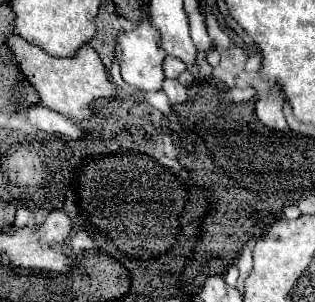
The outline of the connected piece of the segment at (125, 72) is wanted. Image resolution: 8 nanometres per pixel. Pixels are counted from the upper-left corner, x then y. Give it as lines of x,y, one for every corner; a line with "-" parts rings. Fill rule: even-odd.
139,23
135,29
117,37
115,53
117,53
117,61
121,65
121,77
127,85
133,85
143,91
159,91
161,89
161,83
165,79
163,67
161,67
165,51
159,43
157,29
153,29
149,23

